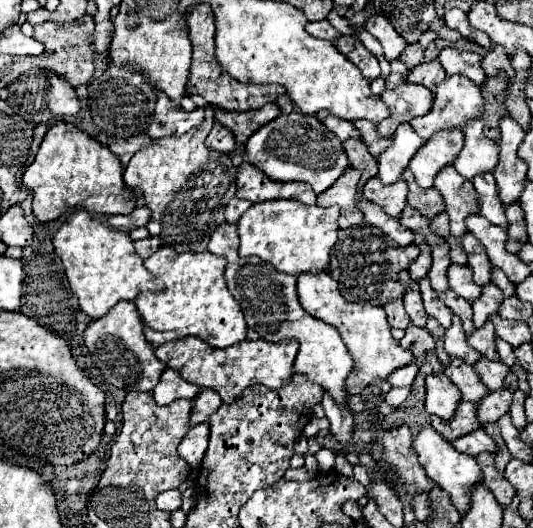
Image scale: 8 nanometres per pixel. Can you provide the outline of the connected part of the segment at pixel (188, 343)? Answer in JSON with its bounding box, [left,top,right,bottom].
[156,336,298,404]

